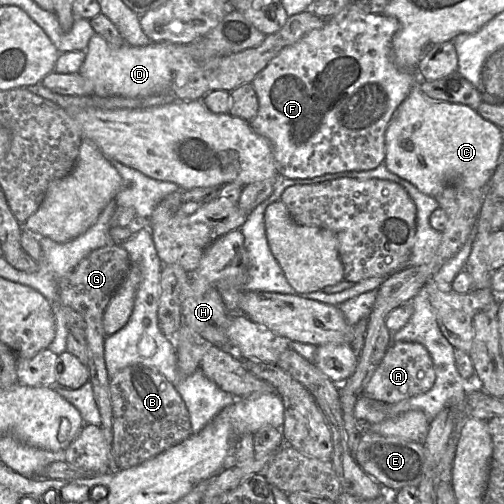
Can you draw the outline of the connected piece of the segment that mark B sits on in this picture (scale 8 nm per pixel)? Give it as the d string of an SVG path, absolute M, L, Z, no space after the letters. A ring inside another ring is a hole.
M137 364L121 369L109 379L109 394L115 469L137 466L192 435L183 399L164 375L152 368Z

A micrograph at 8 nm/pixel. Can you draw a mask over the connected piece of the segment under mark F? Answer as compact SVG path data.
M352 2L327 19L322 28L314 29L296 43L283 48L252 80L258 98L258 111L249 122L251 128L271 145L278 176L307 179L337 172L366 171L376 168L385 159L385 132L396 109L409 95L418 79L414 72L399 68L392 56L392 38L400 29L399 21L383 14L364 13Z

